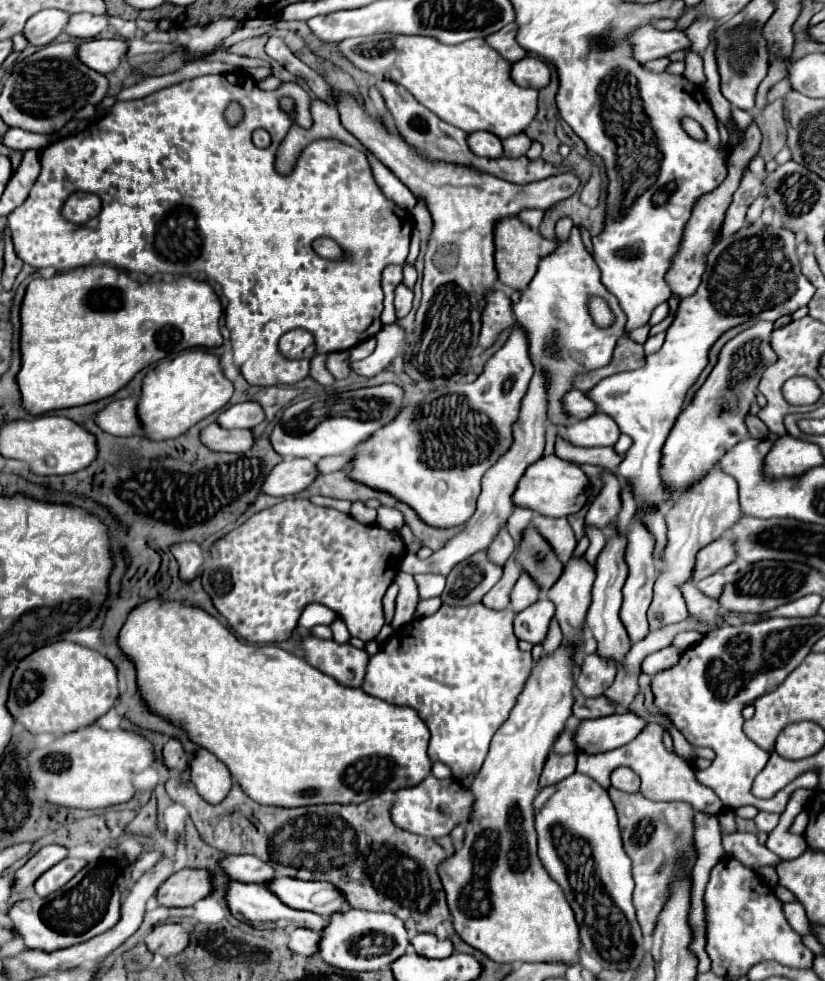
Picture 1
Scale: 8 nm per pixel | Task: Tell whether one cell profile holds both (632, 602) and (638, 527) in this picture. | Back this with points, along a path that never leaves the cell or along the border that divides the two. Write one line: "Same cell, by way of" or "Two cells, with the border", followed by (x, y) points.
Same cell, by way of (637, 565)

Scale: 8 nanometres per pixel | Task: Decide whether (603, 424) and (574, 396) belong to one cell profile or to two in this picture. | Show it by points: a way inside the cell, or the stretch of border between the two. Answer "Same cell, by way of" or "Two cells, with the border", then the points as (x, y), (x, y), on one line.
Two cells, with the border (573, 420), (588, 419), (589, 417), (591, 417), (591, 415), (597, 414), (599, 411)

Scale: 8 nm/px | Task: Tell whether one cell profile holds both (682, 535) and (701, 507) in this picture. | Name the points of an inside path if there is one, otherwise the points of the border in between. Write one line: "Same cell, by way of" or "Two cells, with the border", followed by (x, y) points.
Same cell, by way of (691, 523)

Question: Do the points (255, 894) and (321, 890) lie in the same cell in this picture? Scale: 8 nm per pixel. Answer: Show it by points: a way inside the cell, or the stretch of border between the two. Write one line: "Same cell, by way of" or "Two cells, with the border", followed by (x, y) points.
Two cells, with the border (268, 885), (270, 890), (285, 905), (301, 911), (316, 913), (321, 915), (321, 917), (326, 917), (328, 920)

